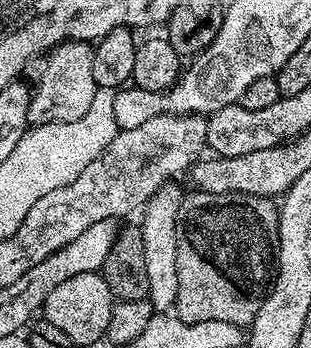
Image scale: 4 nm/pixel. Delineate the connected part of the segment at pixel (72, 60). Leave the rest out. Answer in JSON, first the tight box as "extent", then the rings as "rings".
{"extent":[27,38,98,127],"rings":[[[70,38],[53,48],[47,56],[48,68],[42,79],[32,88],[30,108],[27,109],[27,117],[34,127],[66,123],[83,117],[83,113],[91,109],[91,101],[95,101],[95,93],[98,89],[91,70],[93,47],[88,42]]]}

